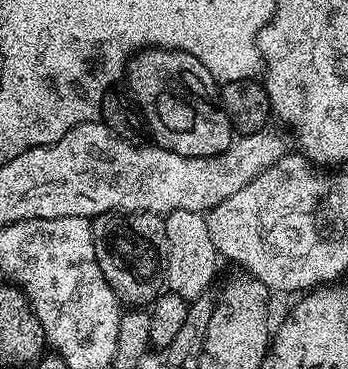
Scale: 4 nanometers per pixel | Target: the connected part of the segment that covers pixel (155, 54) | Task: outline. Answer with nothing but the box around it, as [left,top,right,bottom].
[125,47,233,159]

